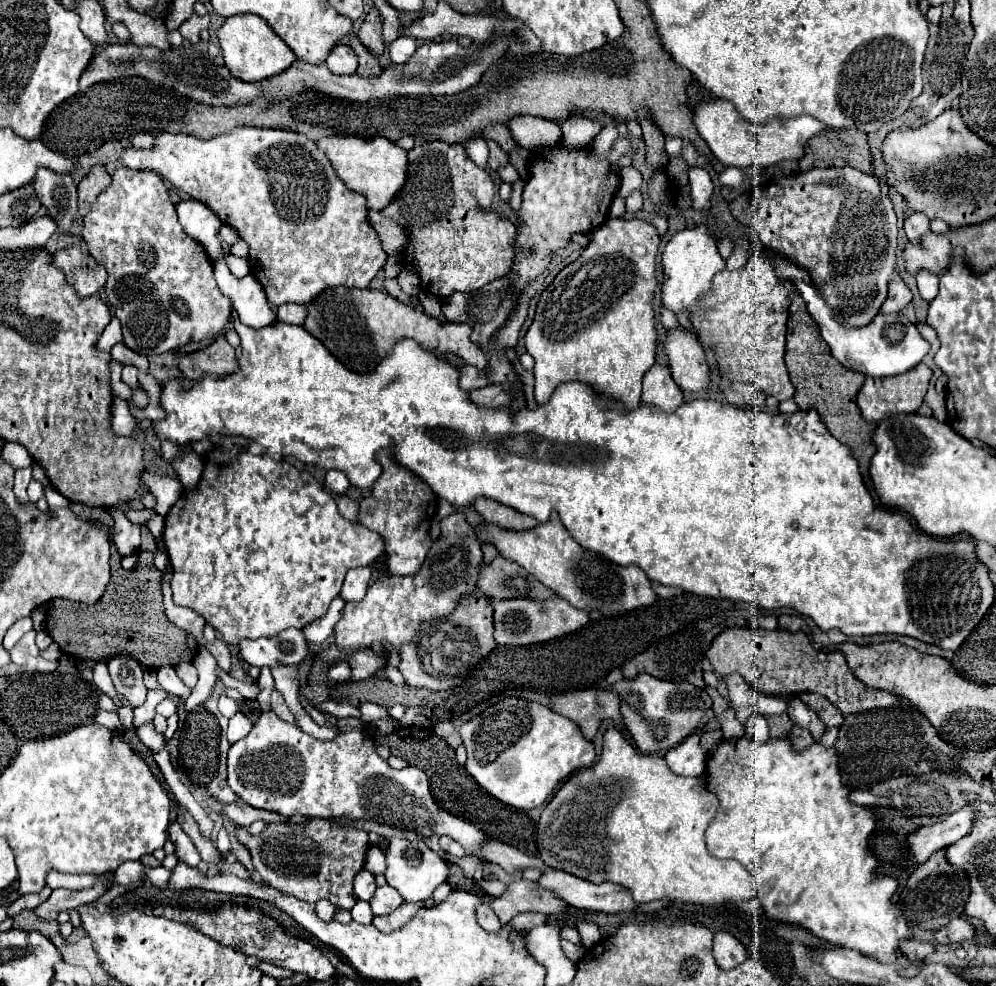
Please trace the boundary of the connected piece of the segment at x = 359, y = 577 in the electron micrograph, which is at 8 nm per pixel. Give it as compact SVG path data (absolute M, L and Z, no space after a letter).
M358 567L358 569L350 569L346 573L340 597L344 601L360 601L366 595L368 589L368 581L370 581L370 569L368 567Z

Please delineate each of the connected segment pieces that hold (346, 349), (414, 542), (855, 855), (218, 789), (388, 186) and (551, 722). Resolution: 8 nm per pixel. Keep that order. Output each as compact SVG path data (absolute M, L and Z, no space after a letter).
M344 285L328 287L314 301L306 303L306 311L308 315L302 327L308 333L312 333L342 365L346 365L350 371L356 371L356 373L372 371L378 365L378 361L384 359L384 355L388 355L388 349L392 349L392 345L402 337L416 339L424 349L436 355L454 353L462 357L468 365L474 365L478 371L484 371L488 367L488 359L482 353L482 349L470 341L468 325L458 323L458 351L456 351L454 347L456 325L454 323L444 325L436 317L430 317L420 309L404 305L396 297L382 291L348 289Z
M380 451L378 459L382 463L382 475L376 481L376 491L372 491L372 495L368 495L360 503L360 523L382 535L388 543L386 555L390 575L412 575L420 569L432 545L432 541L428 539L428 531L438 501L432 495L432 489L408 469L396 465L388 451Z
M784 733L780 741L770 739L766 745L758 745L758 743L754 743L754 741L746 739L746 737L736 739L736 741L724 741L708 757L708 789L720 801L720 811L718 811L716 819L712 821L712 825L708 827L708 835L706 835L708 851L714 857L720 857L720 859L736 859L748 869L748 873L758 883L758 901L762 903L762 907L766 909L766 915L770 919L796 923L796 925L808 929L810 933L814 933L814 935L818 935L818 937L822 937L822 939L826 939L830 943L836 943L836 945L842 945L842 947L848 947L848 949L856 949L856 951L860 951L860 953L864 953L868 957L874 957L874 959L880 959L880 961L894 961L894 951L898 949L898 941L900 939L910 939L910 931L906 927L906 919L902 917L898 905L892 903L892 895L898 889L898 881L894 877L890 877L890 875L880 873L876 857L868 851L868 835L876 827L876 819L878 817L868 807L850 805L846 801L848 789L840 783L838 757L836 757L836 751L832 747L824 749L824 747L814 743L806 751L794 751L790 747L790 743L788 743L788 733Z
M210 699L202 703L196 711L188 713L178 731L174 733L174 737L166 743L174 769L186 769L190 783L204 785L222 803L236 799L234 791L230 791L230 787L226 785L226 753L230 749L226 731L228 731L228 719L216 709L216 699Z
M332 135L332 137L322 137L316 141L318 149L326 153L328 161L332 163L336 175L342 179L342 183L350 191L358 191L366 197L366 205L370 209L380 211L392 201L392 195L404 185L406 179L406 151L396 147L392 141L386 137L372 137L372 139L362 139L356 135Z
M516 697L500 701L464 723L460 735L468 751L466 771L490 795L522 811L544 805L568 775L596 761L594 745L584 739L576 723L542 703Z

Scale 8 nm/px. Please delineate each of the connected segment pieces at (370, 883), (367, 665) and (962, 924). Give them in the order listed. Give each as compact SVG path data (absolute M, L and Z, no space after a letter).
M362 869L360 875L356 875L356 883L354 883L354 891L356 891L356 897L358 899L364 899L364 901L370 901L374 891L376 891L376 879L370 871Z
M366 651L364 655L356 655L356 659L346 659L346 661L352 667L352 681L368 679L378 669L382 669L386 665L386 657L384 655L376 655L374 651Z
M958 917L952 919L952 923L948 923L946 927L934 931L934 943L936 945L950 945L950 943L962 943L966 939L974 937L974 927L970 925L968 919Z

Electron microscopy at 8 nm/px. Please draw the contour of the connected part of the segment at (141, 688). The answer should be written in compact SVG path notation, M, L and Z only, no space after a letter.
M120 655L120 657L112 657L108 659L108 669L110 669L110 677L116 685L116 691L128 699L130 705L140 707L146 701L146 685L142 681L142 667L140 663L136 663L136 659Z

